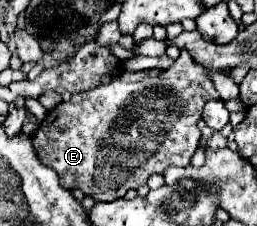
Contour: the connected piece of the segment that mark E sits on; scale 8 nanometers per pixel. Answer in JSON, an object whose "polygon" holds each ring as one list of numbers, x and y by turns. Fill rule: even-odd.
{"polygon":[[181,50,175,64,171,68,167,68,167,70,157,68,157,70,143,70,143,72,121,72,109,84,101,84,101,86,97,86,93,90,83,90,83,92,73,94,69,102,61,102,53,110,49,110,47,118,39,124,39,128,37,128,37,132,33,134,31,140,33,140,33,148,35,148,41,164,53,168,59,174,59,180,61,180,63,188,67,188,67,190,79,188,85,196,91,196,95,202,117,200,117,198,123,198,129,188,139,188,139,186,147,184,147,180,149,180,149,176,153,172,163,174,163,170,169,168,169,166,187,166,189,164,189,160,193,158,195,150,199,148,199,140,201,140,201,130,197,128,197,124,201,120,201,110,203,110,205,102,217,100,217,98,219,98,219,92,213,88,213,82,207,78,205,68,197,66,197,62,193,62,193,58,191,58,191,54,187,50]]}

